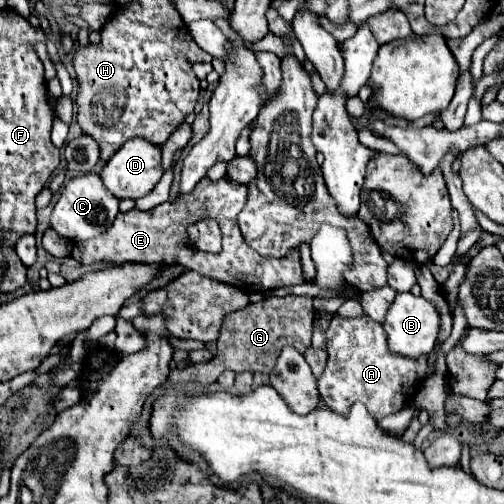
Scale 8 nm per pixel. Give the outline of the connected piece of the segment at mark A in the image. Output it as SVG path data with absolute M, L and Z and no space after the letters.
M334 315L326 331L326 351L328 363L318 379L318 389L324 403L336 413L348 413L356 401L362 401L376 419L398 413L412 399L410 389L422 385L428 371L428 355L410 359L392 353L382 325L368 315L358 319Z

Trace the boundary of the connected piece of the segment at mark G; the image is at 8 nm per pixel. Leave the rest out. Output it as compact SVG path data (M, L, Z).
M266 297L264 301L250 303L246 309L230 313L222 325L220 337L218 337L218 353L208 363L196 363L190 369L174 371L168 379L174 383L192 381L208 387L218 379L218 375L226 369L232 369L234 373L244 371L260 371L260 373L272 373L276 365L276 355L284 345L290 345L304 353L310 347L312 339L312 297Z

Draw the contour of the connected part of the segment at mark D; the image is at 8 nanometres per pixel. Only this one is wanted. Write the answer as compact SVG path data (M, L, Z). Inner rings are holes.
M134 137L130 141L126 141L114 155L112 159L100 169L100 177L106 185L106 189L116 195L118 199L122 197L130 197L130 199L138 199L148 195L154 185L160 181L160 177L164 175L162 169L162 159L160 159L160 147L152 145L150 141L144 141L142 137Z

